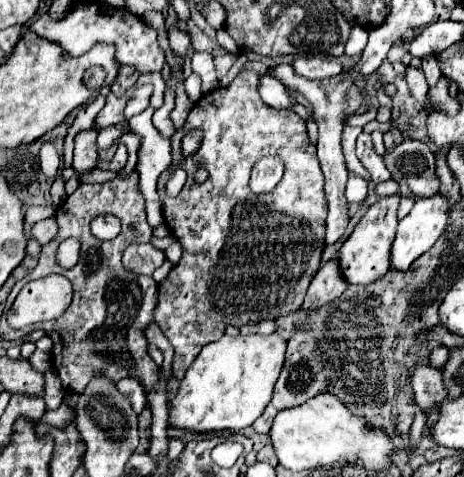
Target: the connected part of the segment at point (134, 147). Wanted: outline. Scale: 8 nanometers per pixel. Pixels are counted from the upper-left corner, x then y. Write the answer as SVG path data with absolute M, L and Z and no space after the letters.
M124 134L120 143L127 146L129 152L127 161L137 161L137 152L140 144L139 137L133 134Z

